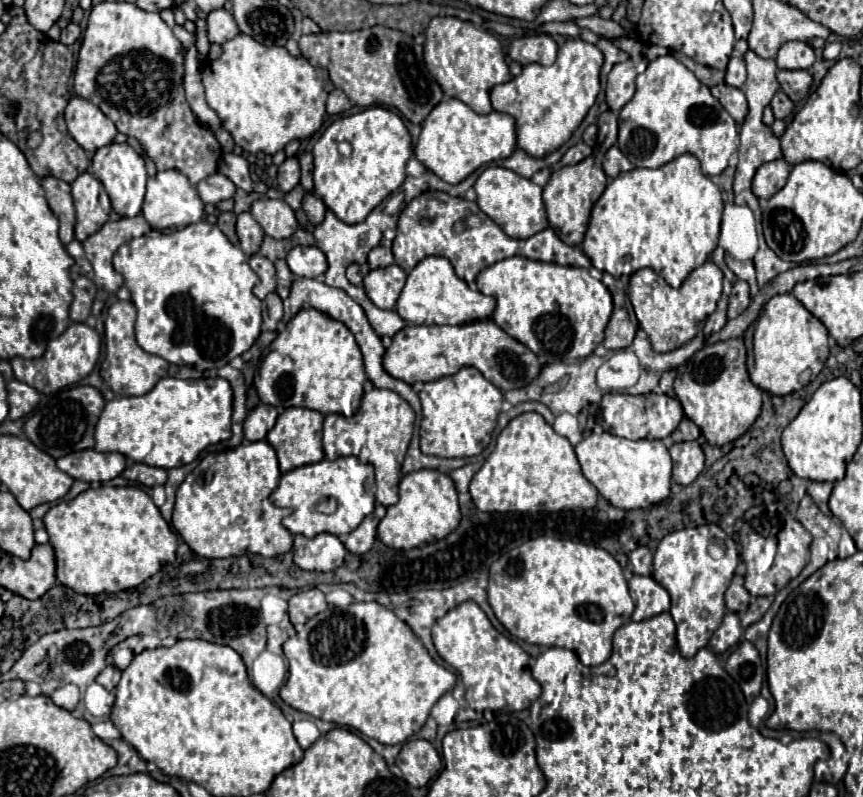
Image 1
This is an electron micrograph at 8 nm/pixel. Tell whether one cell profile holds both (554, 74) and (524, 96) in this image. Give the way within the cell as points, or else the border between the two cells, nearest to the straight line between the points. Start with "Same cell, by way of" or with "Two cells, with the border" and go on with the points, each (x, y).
Same cell, by way of (537, 85)

